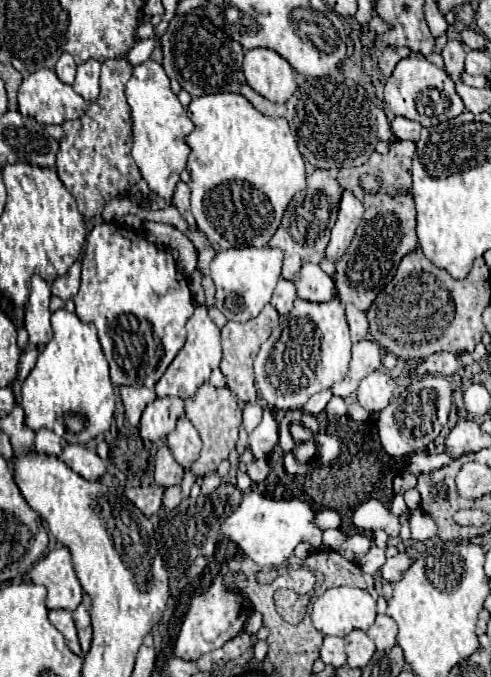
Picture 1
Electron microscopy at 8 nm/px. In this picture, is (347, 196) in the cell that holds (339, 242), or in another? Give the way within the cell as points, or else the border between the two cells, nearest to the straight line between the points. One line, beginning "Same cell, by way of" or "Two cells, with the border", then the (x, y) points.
Same cell, by way of (350, 219)

